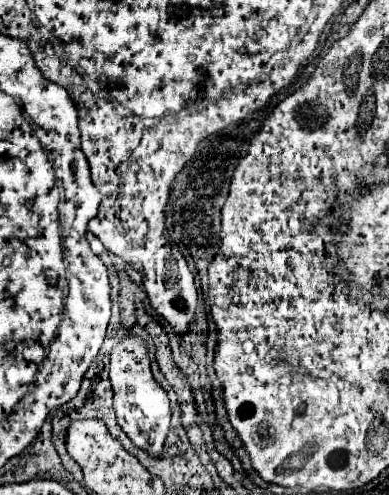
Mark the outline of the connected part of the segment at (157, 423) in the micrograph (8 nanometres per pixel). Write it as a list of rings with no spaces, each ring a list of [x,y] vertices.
[[[142,337],[122,339],[110,353],[110,381],[114,389],[114,411],[124,433],[150,455],[160,455],[170,429],[170,399],[150,371],[150,357]]]

